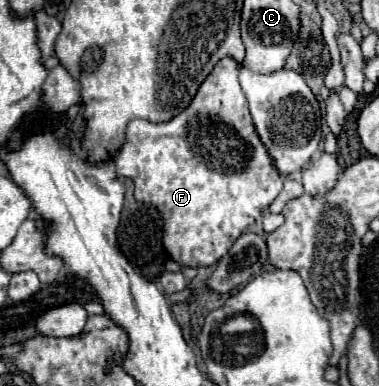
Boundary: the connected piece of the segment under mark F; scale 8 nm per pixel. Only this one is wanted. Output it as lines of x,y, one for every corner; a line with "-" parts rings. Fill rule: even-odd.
222,58
214,70
208,74
208,78
200,84
196,96
192,98
192,102
188,104
188,108
184,108
184,112
180,112
178,116
174,116
168,122
148,122
148,120
132,120
126,128
126,140
122,144
122,148
118,150
118,154
114,156
114,164
116,164
116,172
118,176
128,176
134,180
134,196
138,202
148,202
154,204
158,208
158,212
164,218
164,248
168,250
170,258
182,266
210,266
216,260
220,260
228,248
236,242
236,238
250,226
256,222
256,218
262,216
262,212
272,204
272,200
278,196
278,192
282,190
282,182
284,178
280,176
280,172
276,170
272,156
268,154
268,148
260,142
260,136
256,134
256,128
252,126
252,116
248,110
248,102
244,98
244,92
240,88
238,82
238,72
240,72
240,64
234,58

